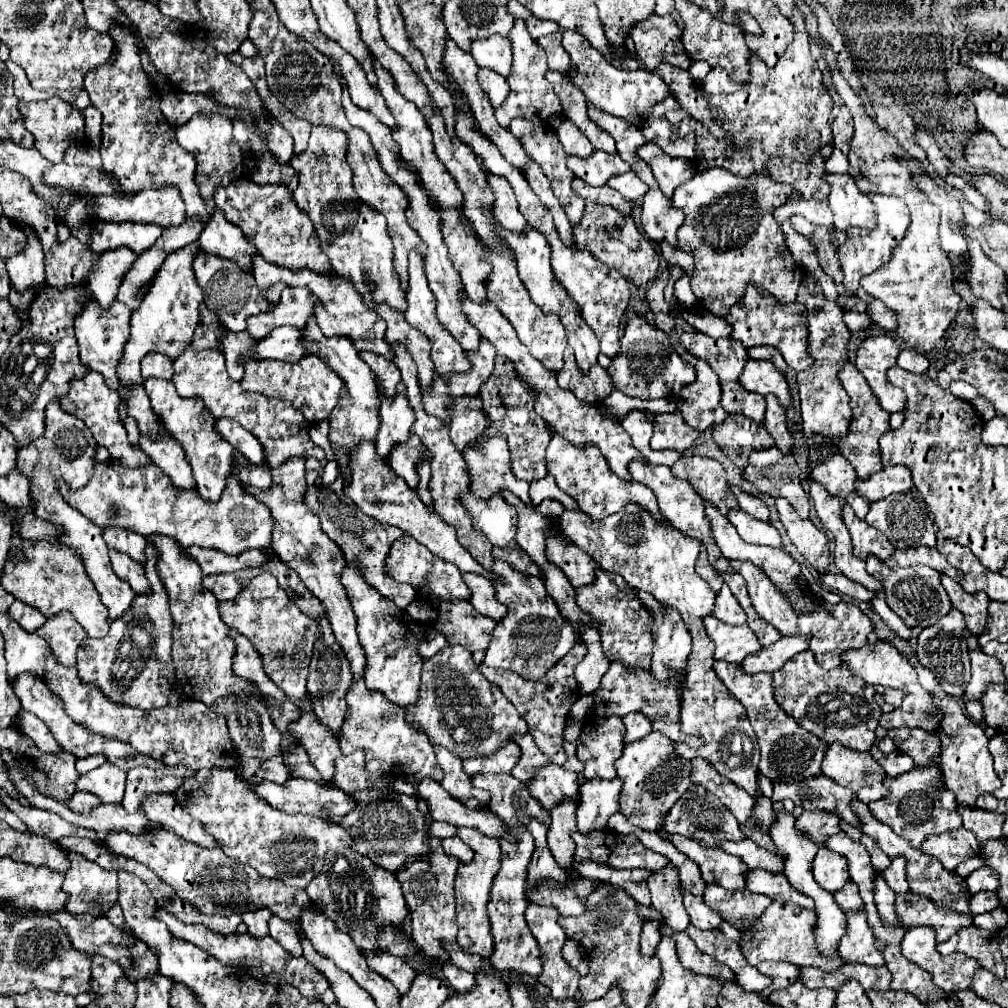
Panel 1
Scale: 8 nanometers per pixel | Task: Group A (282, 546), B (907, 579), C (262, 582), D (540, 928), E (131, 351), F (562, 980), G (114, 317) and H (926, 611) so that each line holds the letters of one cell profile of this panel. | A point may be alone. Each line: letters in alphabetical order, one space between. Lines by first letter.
A
B H
C
D F
E
G

